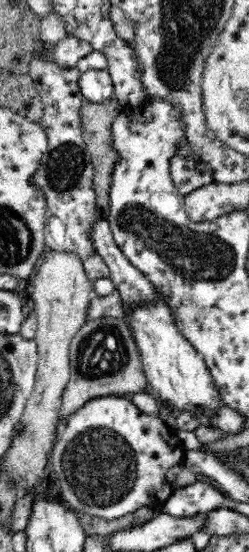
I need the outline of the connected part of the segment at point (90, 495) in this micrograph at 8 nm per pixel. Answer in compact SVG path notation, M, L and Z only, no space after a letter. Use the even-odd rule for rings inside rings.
M114 394L89 399L68 416L53 443L50 468L60 481L62 502L73 511L92 517L117 520L137 509L154 506L160 509L175 490L174 480L184 467L187 447L180 441L176 427L172 428L156 414L140 411L132 400Z

